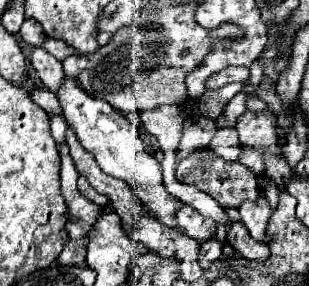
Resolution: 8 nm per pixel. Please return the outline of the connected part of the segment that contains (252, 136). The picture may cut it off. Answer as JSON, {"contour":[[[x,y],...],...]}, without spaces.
{"contour":[[[270,109],[260,113],[244,113],[238,117],[236,131],[240,137],[240,145],[268,149],[272,153],[280,151],[276,143],[276,117]]]}

